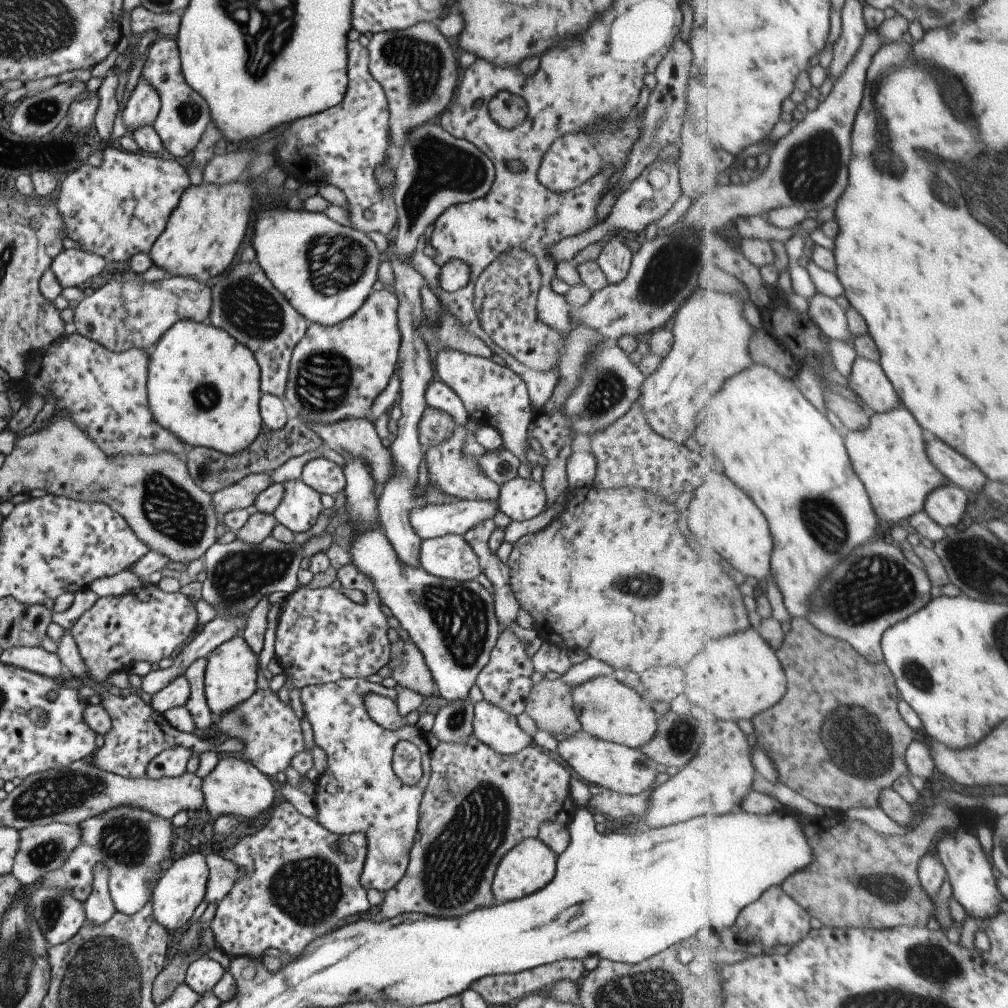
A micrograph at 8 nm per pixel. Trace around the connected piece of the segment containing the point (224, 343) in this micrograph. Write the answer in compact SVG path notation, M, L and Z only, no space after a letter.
M184 319L176 322L149 350L147 394L154 420L189 448L208 447L224 454L248 448L263 428L259 400L261 376L254 353L222 328Z

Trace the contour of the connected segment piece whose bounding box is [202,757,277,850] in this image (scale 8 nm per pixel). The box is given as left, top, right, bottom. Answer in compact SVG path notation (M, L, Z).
M222 758L218 760L216 768L202 778L202 794L204 794L204 806L210 818L203 828L206 838L214 842L216 850L219 848L219 839L214 832L214 822L219 816L232 814L239 819L267 816L273 808L276 800L276 784L258 770L253 764L241 758Z

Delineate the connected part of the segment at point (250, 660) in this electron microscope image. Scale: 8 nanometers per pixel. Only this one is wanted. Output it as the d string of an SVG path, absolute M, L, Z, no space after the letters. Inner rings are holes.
M235 636L224 641L208 656L205 668L204 692L208 708L214 718L222 716L230 708L236 708L238 704L252 698L258 684L258 656L248 646L243 636Z

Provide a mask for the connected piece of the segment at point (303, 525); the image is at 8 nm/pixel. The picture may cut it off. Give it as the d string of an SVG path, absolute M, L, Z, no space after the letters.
M302 479L284 483L284 498L273 512L277 523L293 533L310 530L320 512L324 510L320 502L320 493L302 482Z

